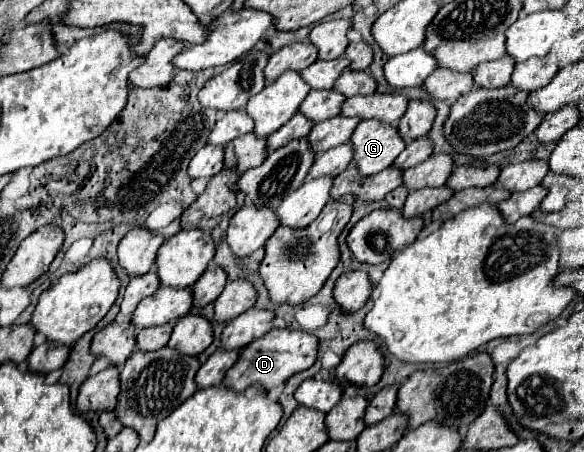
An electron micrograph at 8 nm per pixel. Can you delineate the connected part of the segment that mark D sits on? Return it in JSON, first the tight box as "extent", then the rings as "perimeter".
{"extent":[223,329,317,391],"perimeter":[[[273,329],[269,333],[265,333],[261,339],[251,341],[249,345],[245,345],[239,351],[239,357],[235,361],[235,365],[227,371],[227,375],[223,377],[225,387],[229,387],[231,391],[245,391],[253,385],[261,385],[265,387],[265,391],[283,385],[289,377],[293,377],[299,371],[309,369],[315,359],[317,359],[317,337],[305,331],[293,331],[293,329]]]}

